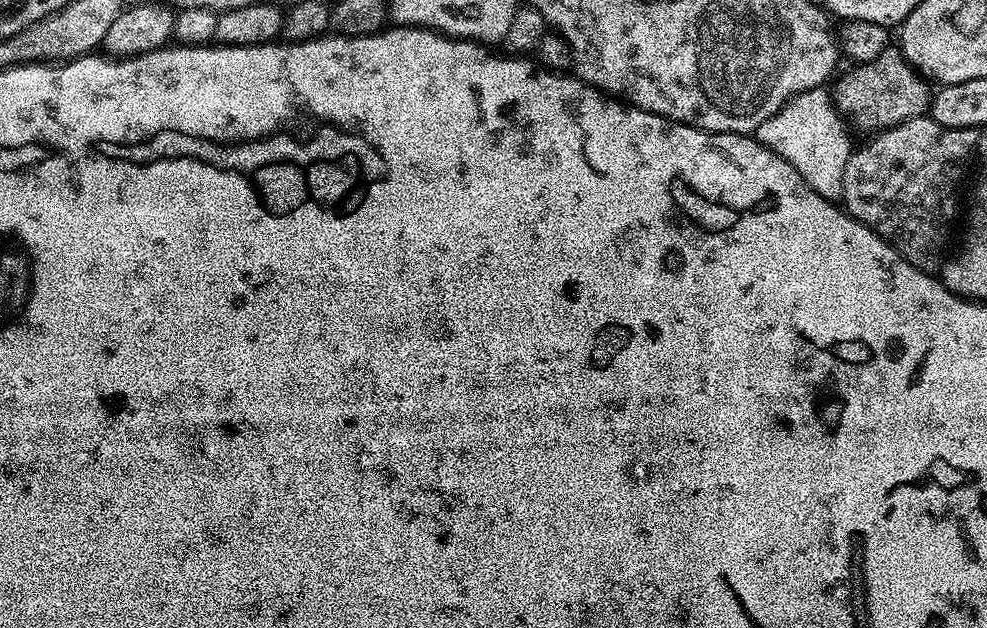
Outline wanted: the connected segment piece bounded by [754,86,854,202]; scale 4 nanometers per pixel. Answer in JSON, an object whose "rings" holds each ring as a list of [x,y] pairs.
{"rings":[[[821,86],[799,92],[786,101],[770,118],[766,118],[766,122],[757,126],[754,135],[762,146],[786,158],[786,162],[790,162],[790,166],[794,166],[794,170],[798,170],[798,174],[802,174],[804,181],[822,194],[822,198],[836,202],[844,195],[842,178],[846,174],[846,162],[854,151],[848,132],[849,125],[836,109],[829,89]]]}

